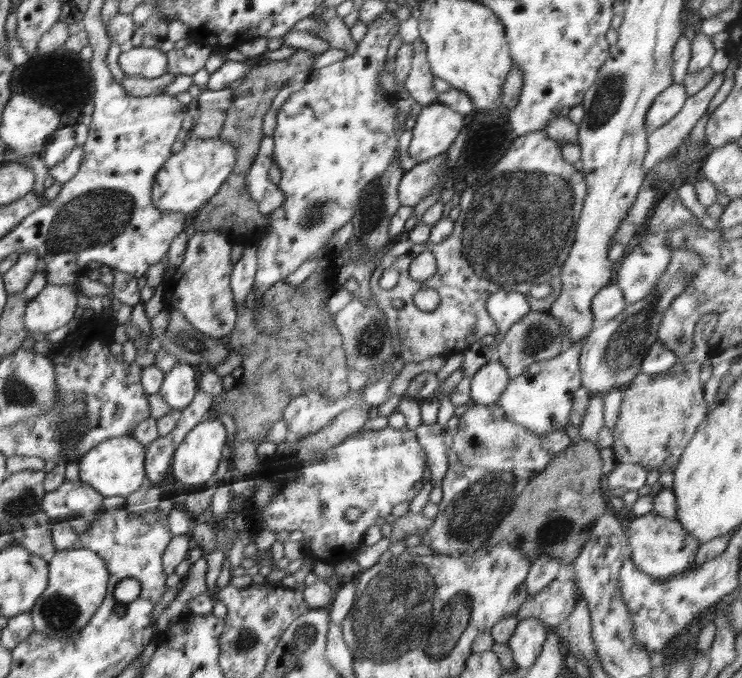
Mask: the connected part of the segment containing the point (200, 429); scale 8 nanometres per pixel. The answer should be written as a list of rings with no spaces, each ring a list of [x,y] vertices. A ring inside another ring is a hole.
[[[218,418],[202,420],[180,446],[172,460],[172,472],[178,484],[199,486],[215,475],[226,446],[226,429]]]

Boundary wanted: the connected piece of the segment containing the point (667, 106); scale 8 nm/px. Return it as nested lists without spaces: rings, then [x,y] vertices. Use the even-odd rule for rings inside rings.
[[[676,81],[666,90],[663,90],[650,105],[650,109],[646,114],[645,126],[649,133],[661,128],[669,122],[684,106],[685,100],[688,98],[684,85]]]

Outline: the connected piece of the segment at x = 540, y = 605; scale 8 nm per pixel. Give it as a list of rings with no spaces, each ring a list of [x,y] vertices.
[[[554,579],[534,596],[527,596],[515,616],[519,622],[533,616],[546,626],[556,628],[574,611],[576,597],[578,594],[573,581],[562,582]]]

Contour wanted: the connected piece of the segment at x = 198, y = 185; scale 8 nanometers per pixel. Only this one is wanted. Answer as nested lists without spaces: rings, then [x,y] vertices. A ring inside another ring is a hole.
[[[219,136],[214,138],[188,137],[183,148],[172,153],[156,174],[151,197],[155,207],[167,213],[182,213],[200,210],[225,183],[237,161],[233,144]]]

